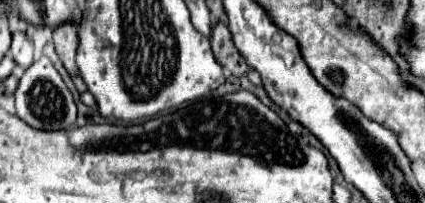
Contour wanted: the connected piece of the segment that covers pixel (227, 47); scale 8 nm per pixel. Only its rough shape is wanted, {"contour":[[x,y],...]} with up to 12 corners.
{"contour":[[225,23],[213,25],[211,45],[221,67],[241,77],[251,71]]}

